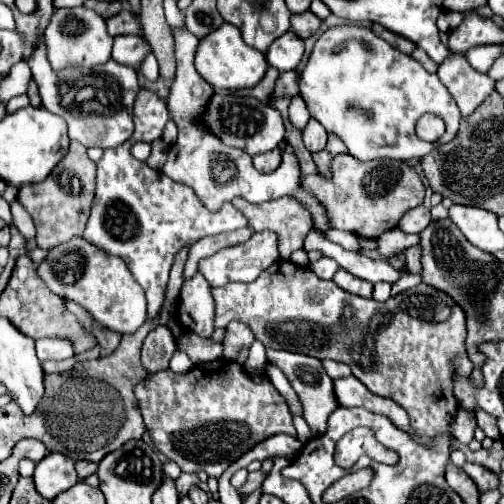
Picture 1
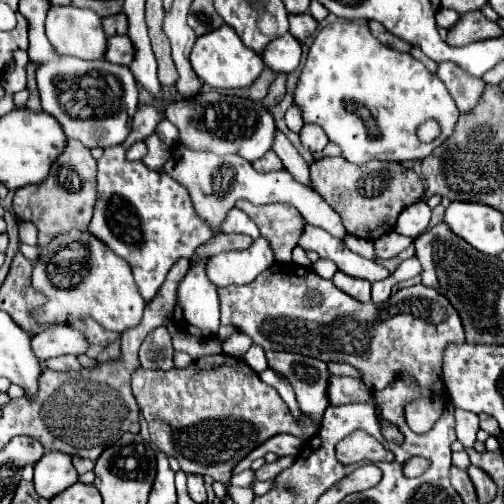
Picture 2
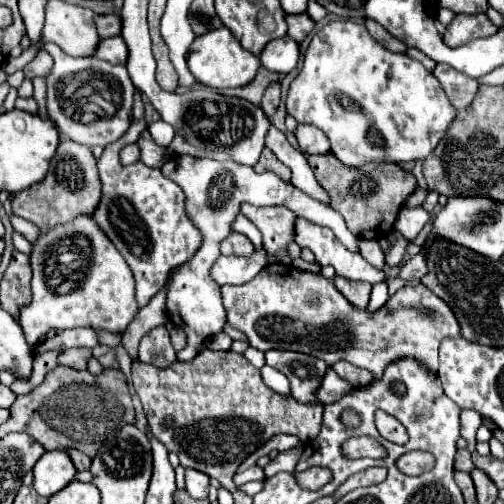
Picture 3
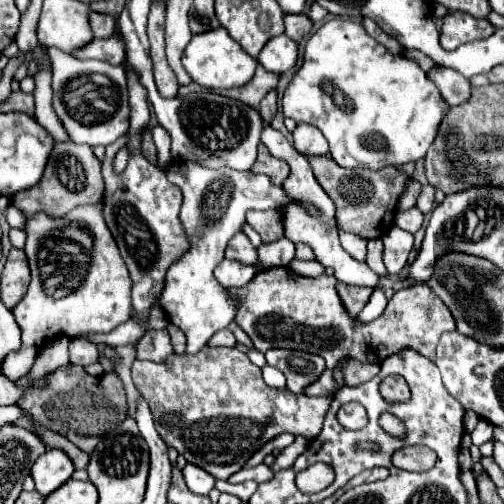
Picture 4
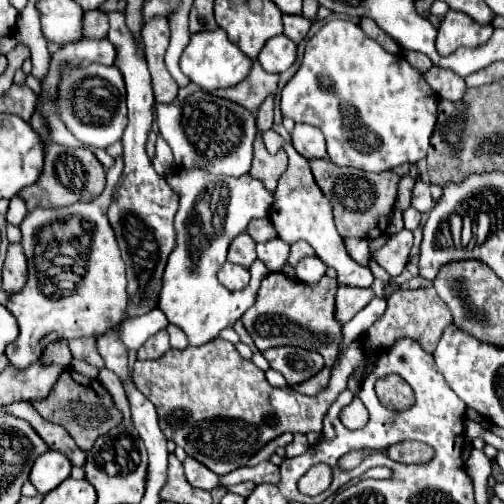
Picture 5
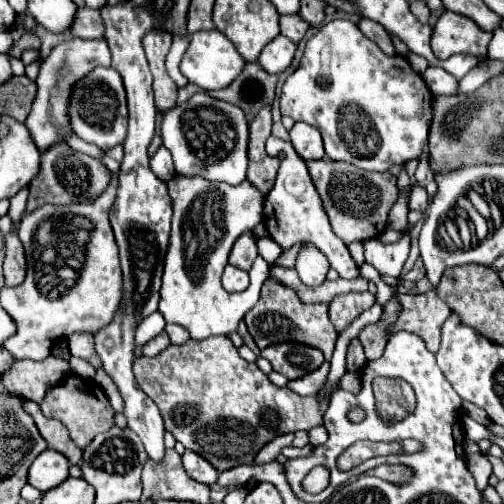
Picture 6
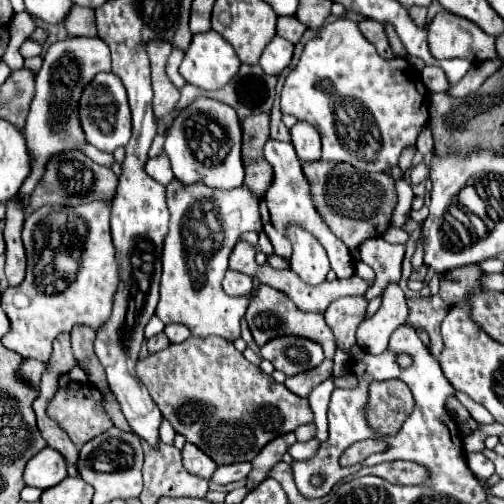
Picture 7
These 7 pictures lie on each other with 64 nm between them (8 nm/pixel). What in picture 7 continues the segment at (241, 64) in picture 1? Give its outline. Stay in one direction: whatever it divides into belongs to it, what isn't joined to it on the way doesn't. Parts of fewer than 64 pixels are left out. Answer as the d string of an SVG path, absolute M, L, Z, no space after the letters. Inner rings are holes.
M218 32L194 34L180 66L180 74L192 86L202 90L224 88L238 72L240 58L232 44Z

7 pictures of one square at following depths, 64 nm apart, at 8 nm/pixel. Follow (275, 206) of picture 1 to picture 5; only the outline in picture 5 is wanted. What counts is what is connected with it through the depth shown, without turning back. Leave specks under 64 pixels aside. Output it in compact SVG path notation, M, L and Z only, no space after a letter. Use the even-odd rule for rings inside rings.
M254 218L250 224L248 224L248 234L256 240L256 242L268 242L268 240L274 240L278 234L276 234L276 228L272 224L270 218Z

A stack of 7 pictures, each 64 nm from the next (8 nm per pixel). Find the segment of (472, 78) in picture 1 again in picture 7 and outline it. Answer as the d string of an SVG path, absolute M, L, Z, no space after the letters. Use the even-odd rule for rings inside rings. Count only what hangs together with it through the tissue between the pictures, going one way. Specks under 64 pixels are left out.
M426 66L420 72L420 76L422 76L422 82L426 84L426 88L430 92L448 92L450 90L450 82L448 82L448 78L446 78L446 74L444 74L442 68Z

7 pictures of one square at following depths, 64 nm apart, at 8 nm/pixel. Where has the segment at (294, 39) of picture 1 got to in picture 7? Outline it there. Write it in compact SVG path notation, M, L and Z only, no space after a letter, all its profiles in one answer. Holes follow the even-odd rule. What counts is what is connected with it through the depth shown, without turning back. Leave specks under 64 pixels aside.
M276 36L262 52L260 56L260 66L266 74L280 74L292 60L292 50L294 50L294 44L288 42L286 38L282 36Z

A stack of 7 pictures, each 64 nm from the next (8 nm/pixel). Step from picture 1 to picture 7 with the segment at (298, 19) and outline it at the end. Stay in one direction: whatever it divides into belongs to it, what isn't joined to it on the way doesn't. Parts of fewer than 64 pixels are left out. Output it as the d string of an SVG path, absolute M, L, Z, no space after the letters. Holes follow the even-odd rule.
M280 16L278 18L278 34L282 38L290 40L292 44L296 44L302 38L304 30L306 30L306 26L298 18L294 18L294 16Z

